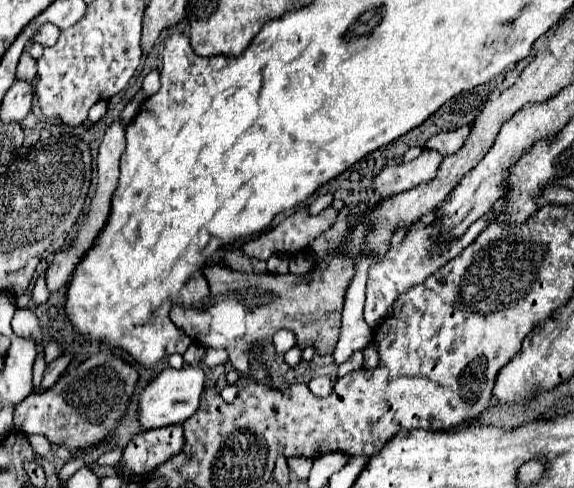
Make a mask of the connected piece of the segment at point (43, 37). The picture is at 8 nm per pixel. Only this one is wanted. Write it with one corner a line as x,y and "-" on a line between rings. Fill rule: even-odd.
44,24
36,34
34,34
34,42
40,42
42,46
54,46
56,40
60,36
60,28
54,24

